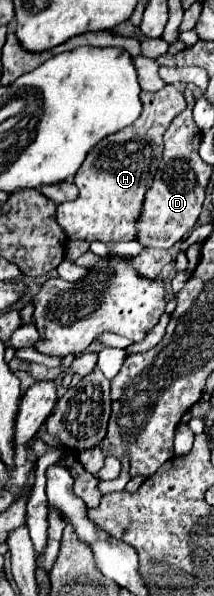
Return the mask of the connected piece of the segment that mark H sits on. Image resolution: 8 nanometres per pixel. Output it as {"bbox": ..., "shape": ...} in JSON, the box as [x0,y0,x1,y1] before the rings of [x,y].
{"bbox":[57,86,185,242],"shape":[[[163,86],[157,92],[141,92],[143,112],[133,122],[129,132],[137,138],[123,138],[123,132],[109,134],[103,138],[85,158],[75,174],[75,184],[79,188],[79,198],[57,206],[57,222],[71,240],[99,240],[99,242],[119,242],[137,238],[137,220],[141,216],[141,206],[147,190],[153,184],[153,176],[163,154],[163,134],[171,120],[183,112],[185,98],[175,86]]]}

